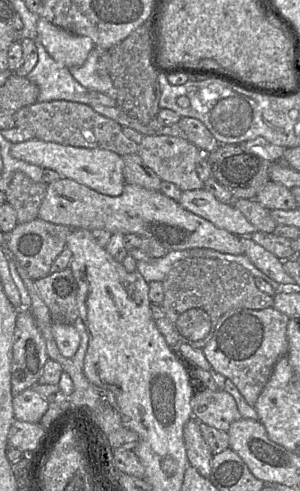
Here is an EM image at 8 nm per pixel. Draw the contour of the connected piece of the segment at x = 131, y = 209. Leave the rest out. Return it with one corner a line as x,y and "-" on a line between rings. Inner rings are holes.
61,178
47,185
37,218
72,229
103,229
112,234
135,233
157,241
169,251
210,248
221,253
244,254
240,236
216,227
161,191
129,183
125,184
122,194
112,197
98,193
75,180

